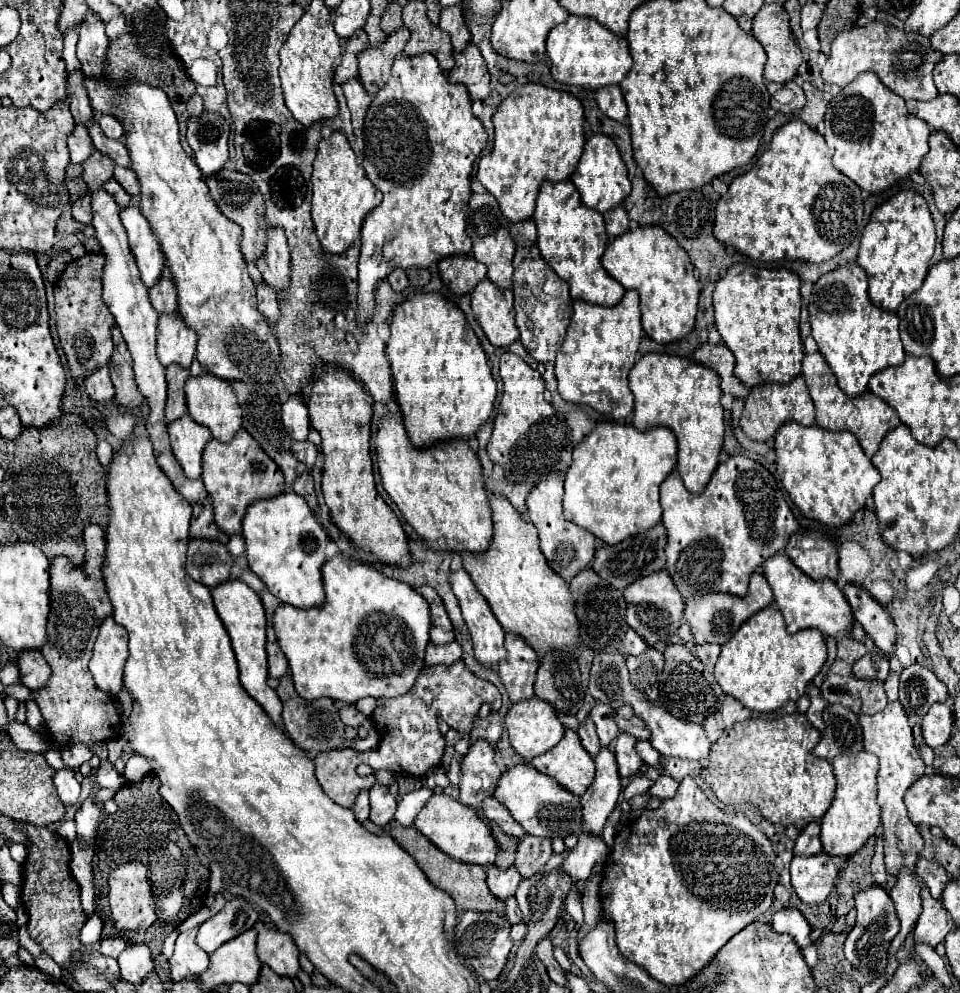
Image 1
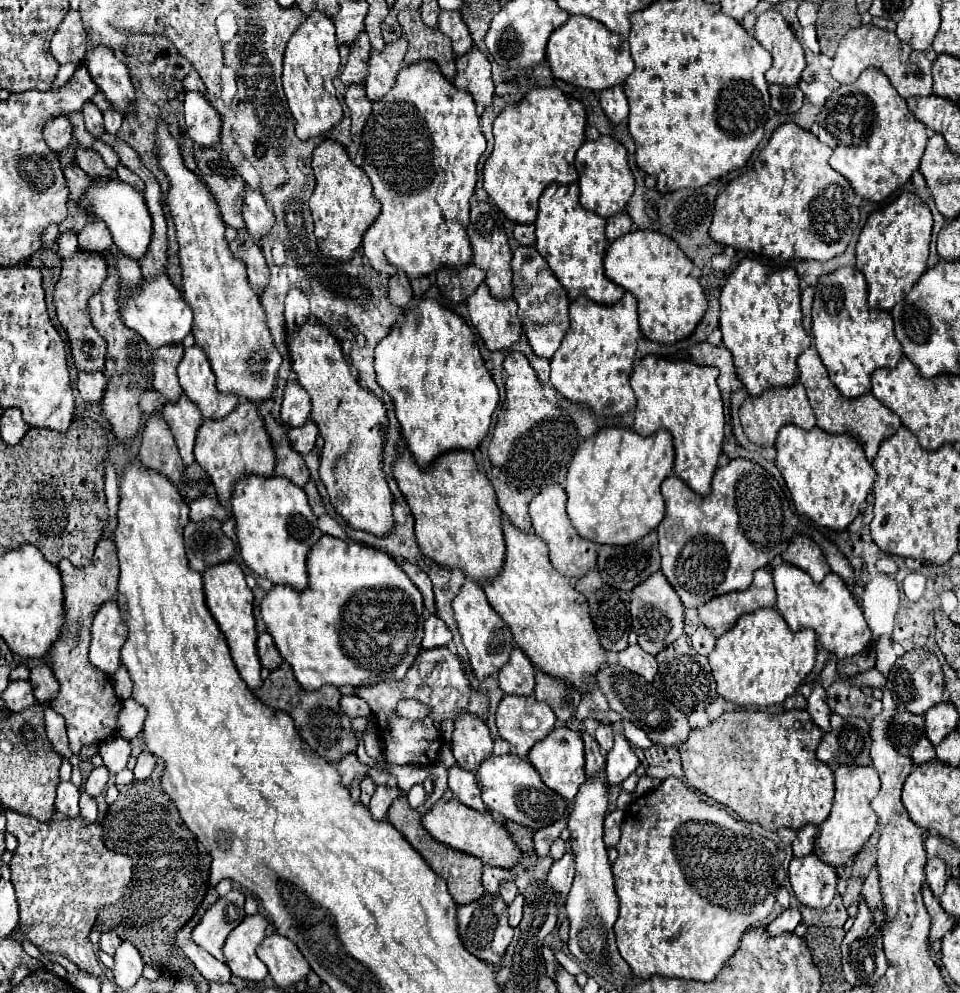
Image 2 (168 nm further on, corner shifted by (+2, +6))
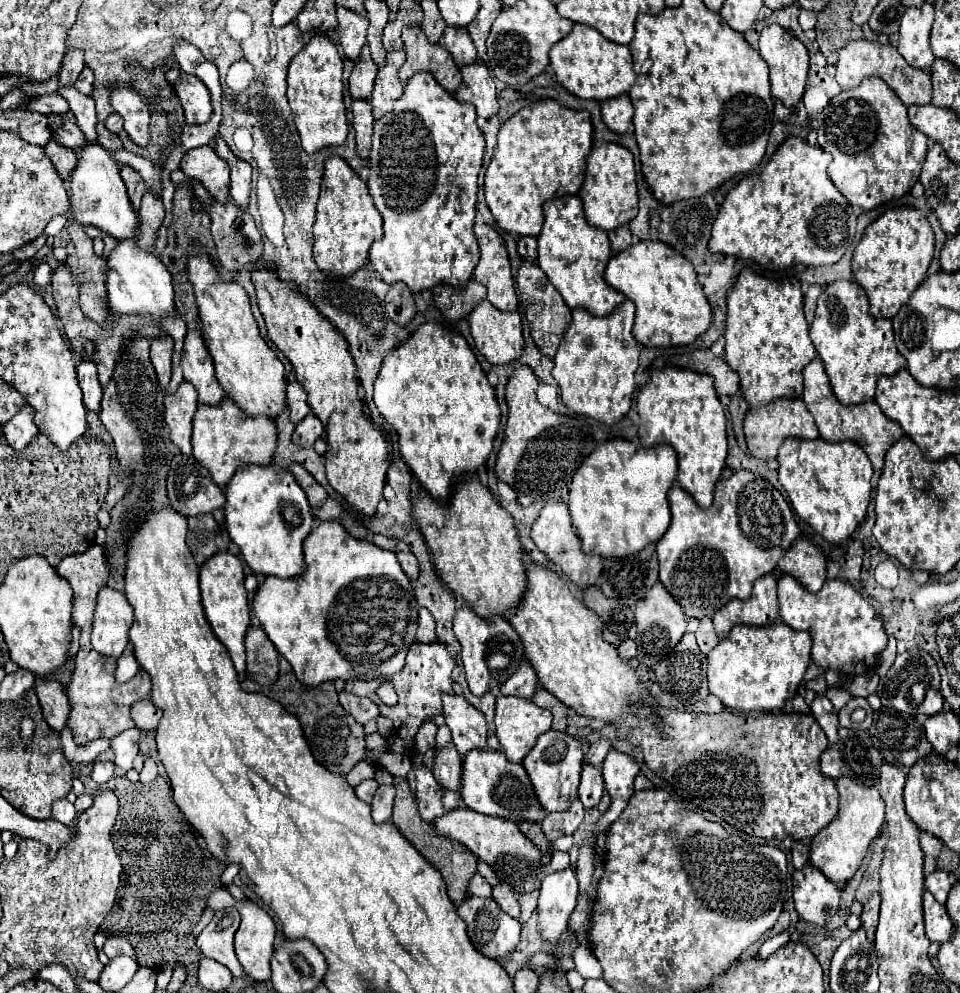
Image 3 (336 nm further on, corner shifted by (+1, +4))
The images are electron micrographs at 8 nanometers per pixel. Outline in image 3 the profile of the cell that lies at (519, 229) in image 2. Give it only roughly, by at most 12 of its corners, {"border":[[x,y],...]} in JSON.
{"border":[[521,237],[517,243],[521,259],[537,259],[537,239]]}

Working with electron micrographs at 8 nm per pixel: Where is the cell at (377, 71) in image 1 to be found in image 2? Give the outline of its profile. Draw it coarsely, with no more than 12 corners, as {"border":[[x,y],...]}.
{"border":[[400,35],[382,51],[372,51],[364,81],[370,101],[396,83],[408,39]]}

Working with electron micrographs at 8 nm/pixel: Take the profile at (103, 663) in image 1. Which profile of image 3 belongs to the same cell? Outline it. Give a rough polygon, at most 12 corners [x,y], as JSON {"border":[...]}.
{"border":[[111,587],[97,595],[93,649],[119,657],[133,609]]}

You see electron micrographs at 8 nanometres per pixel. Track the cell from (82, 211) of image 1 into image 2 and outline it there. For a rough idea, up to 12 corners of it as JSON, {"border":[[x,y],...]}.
{"border":[[78,167],[64,169],[70,199],[80,201],[92,179]]}

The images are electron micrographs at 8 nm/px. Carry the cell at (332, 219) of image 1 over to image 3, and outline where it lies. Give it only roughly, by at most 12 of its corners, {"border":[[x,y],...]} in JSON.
{"border":[[341,157],[325,161],[313,225],[317,269],[367,265],[381,215]]}

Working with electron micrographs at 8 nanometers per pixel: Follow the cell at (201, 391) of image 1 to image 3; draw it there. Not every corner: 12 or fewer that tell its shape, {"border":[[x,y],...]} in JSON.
{"border":[[199,329],[185,335],[181,367],[199,403],[217,405],[225,391],[215,377]]}

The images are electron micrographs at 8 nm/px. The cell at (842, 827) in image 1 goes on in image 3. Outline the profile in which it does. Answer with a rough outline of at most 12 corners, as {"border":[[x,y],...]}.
{"border":[[837,779],[809,863],[843,889],[885,825],[875,787]]}

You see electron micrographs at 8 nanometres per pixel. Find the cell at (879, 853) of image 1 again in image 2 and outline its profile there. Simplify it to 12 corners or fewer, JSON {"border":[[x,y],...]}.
{"border":[[872,867],[862,897],[874,911],[880,901],[880,875]]}

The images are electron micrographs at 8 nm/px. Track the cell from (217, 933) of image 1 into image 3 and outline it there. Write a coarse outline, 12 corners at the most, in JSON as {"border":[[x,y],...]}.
{"border":[[219,909],[197,935],[205,957],[233,977],[245,971],[233,951],[239,911]]}

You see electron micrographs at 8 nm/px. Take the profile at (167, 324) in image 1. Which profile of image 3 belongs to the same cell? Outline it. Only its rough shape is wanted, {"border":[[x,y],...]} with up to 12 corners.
{"border":[[119,239],[105,257],[111,309],[149,313],[155,339],[175,309],[161,259]]}

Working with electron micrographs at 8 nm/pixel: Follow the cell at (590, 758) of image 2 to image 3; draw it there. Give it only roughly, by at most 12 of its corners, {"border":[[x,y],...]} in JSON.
{"border":[[583,765],[579,799],[597,807],[605,783],[601,769]]}

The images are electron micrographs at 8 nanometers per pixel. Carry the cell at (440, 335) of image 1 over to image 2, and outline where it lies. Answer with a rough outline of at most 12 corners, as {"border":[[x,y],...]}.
{"border":[[434,299],[376,345],[422,467],[476,449],[498,405],[476,335]]}

